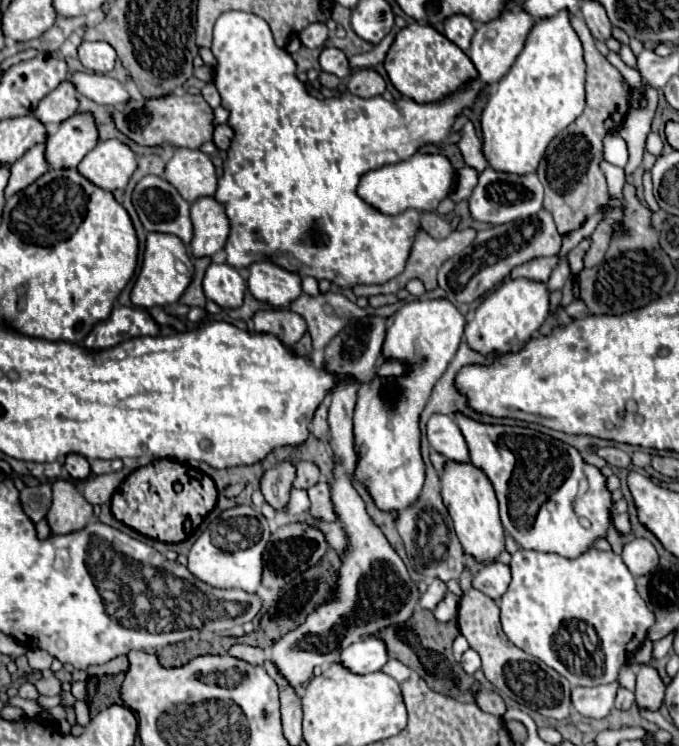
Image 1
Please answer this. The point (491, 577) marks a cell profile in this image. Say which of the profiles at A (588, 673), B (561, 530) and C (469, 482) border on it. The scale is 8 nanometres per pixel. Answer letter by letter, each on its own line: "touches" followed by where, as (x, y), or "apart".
A: touches (508, 584)
B: apart
C: touches (490, 562)

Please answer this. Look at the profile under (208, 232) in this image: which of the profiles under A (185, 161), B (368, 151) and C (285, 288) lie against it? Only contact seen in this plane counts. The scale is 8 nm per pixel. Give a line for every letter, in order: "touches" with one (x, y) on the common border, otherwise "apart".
A: touches (201, 197)
B: touches (227, 216)
C: apart

